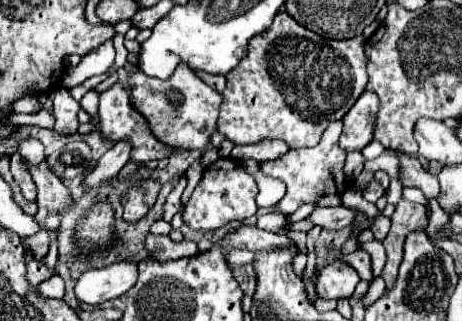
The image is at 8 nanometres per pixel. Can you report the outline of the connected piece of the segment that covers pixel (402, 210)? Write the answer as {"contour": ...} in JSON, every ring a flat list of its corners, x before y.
{"contour":[[399,200,399,204,395,206,395,212,391,216,391,230,389,230,387,238,383,240,383,246,387,250,387,264,381,272,381,278,385,280,387,288,391,288,391,284,395,282,397,268,403,258,403,242,405,242,407,234,413,230,425,228,425,226,427,226,425,208,421,204]]}

